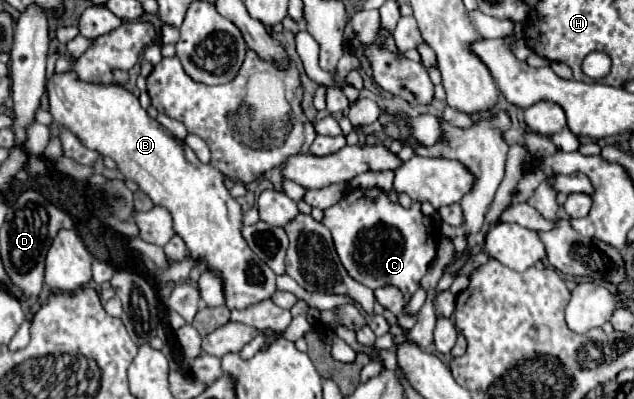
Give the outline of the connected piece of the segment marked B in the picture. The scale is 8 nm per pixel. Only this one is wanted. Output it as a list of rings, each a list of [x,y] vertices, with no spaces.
[[[69,70],[63,74],[53,72],[53,76],[47,80],[47,98],[49,98],[49,110],[55,118],[55,122],[63,128],[69,128],[87,148],[99,152],[101,156],[109,156],[115,160],[119,172],[125,178],[131,178],[137,182],[137,186],[153,200],[153,204],[163,206],[173,216],[173,230],[185,240],[189,254],[193,258],[203,258],[207,268],[219,270],[225,280],[225,306],[229,310],[233,308],[247,308],[251,304],[257,304],[265,298],[271,298],[275,288],[275,274],[273,270],[257,258],[251,248],[247,246],[245,238],[241,236],[241,206],[237,200],[231,198],[229,190],[225,188],[225,174],[211,164],[201,164],[195,152],[183,142],[177,140],[169,130],[165,130],[157,120],[151,120],[147,116],[147,110],[141,108],[139,98],[125,90],[121,84],[93,84],[83,82],[79,76]]]

